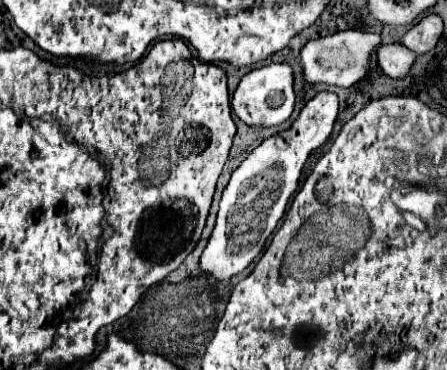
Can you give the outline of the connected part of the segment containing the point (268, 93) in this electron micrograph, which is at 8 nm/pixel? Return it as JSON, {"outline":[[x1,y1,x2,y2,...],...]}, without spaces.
{"outline":[[272,63,260,69,252,69,250,73,244,75,240,81,238,89,234,91,232,97,232,111,252,127,274,127,284,123,296,103,296,93,294,93,294,71,286,63]]}

